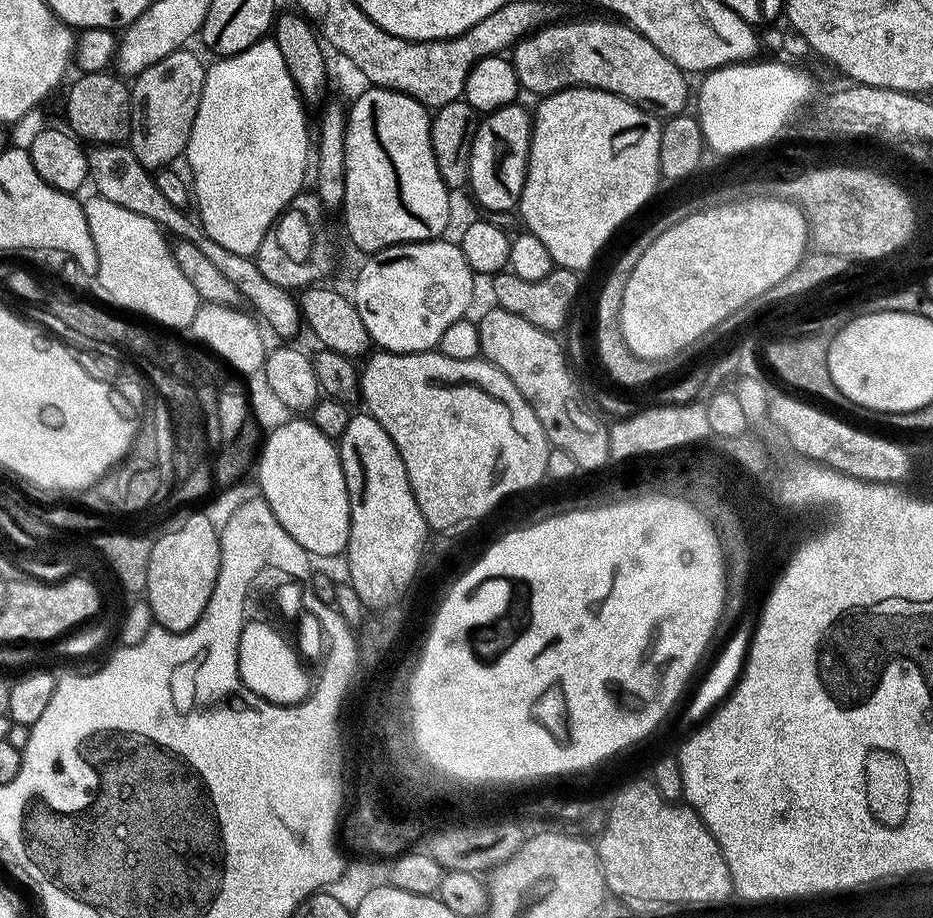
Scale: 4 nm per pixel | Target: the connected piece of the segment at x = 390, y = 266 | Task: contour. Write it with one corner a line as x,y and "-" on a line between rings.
443,239
426,241
421,244
402,244
394,248
388,248
384,252
379,252
371,258
363,261
362,267
366,269
366,274
358,274
355,277
356,293
354,299
358,314
362,314
362,322
366,322
366,330
370,334
373,345
377,349
393,352
394,354
418,354
419,352
434,352
441,347
446,332
456,323
463,321
471,309
471,302
478,291
478,276
473,272
470,263
466,260
461,246
450,245

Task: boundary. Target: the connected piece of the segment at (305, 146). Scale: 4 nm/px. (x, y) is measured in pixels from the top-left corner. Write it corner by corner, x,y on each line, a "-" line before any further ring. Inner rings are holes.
265,38
250,50
221,59
207,69
201,109
190,135
186,161
191,171
194,204
200,207
198,220
205,234
219,246
234,254
255,257
268,231
305,191
304,179
310,176
308,155
311,157
314,152
314,136
308,133
308,112
304,107
306,101
275,39

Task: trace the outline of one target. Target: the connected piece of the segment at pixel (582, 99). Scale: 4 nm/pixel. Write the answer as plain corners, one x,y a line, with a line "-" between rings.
572,88
570,91
562,91
552,96
545,96
539,101
539,108
536,109
534,119
532,121
532,142
530,146
530,162
528,163
528,170
526,174
526,186
522,190
522,198
520,199
520,207
518,209
519,215
522,214
523,220
526,222
529,230
535,235
524,234
513,239
509,269
515,273
518,278
525,279
526,282
540,282
542,279
548,277
555,271
556,266
559,268
566,268
572,272
578,272
581,274
587,273
586,270
595,262
600,250
611,240
612,236
630,219
632,219
642,208
646,207
648,202
655,196
659,184
662,184
661,166
660,166
660,144
662,127
661,121
649,114
644,113
638,106
634,106
626,99
622,99
618,95
612,95
609,92
594,91
592,88

